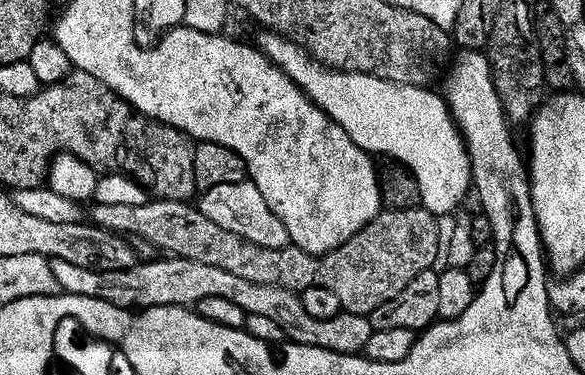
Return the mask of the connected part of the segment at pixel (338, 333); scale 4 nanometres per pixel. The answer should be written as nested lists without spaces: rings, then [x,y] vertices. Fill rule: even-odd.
[[[167,256],[162,260],[166,261],[155,259],[145,263],[135,263],[131,269],[125,269],[124,271],[92,271],[86,267],[72,267],[72,263],[68,263],[64,259],[50,261],[50,267],[52,275],[56,275],[59,290],[71,297],[100,299],[104,303],[112,303],[116,307],[131,311],[168,307],[169,305],[195,307],[202,299],[228,299],[229,302],[236,303],[237,307],[242,308],[247,315],[265,315],[267,319],[272,319],[272,323],[276,323],[276,327],[280,327],[283,334],[293,344],[320,347],[333,353],[361,354],[368,345],[368,339],[372,339],[374,334],[375,329],[372,327],[369,316],[362,314],[361,317],[358,313],[343,311],[336,314],[332,319],[312,319],[312,315],[308,315],[308,311],[304,311],[301,296],[295,295],[289,289],[248,283],[248,279],[240,279],[228,271],[220,271],[220,267],[208,267],[208,263],[192,263],[183,257]]]

